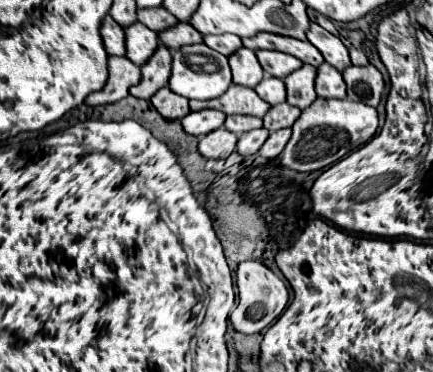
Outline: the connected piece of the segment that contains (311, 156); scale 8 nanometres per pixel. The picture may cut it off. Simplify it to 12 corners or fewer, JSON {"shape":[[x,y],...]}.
{"shape":[[317,97],[293,125],[281,165],[331,167],[365,145],[377,111]]}

